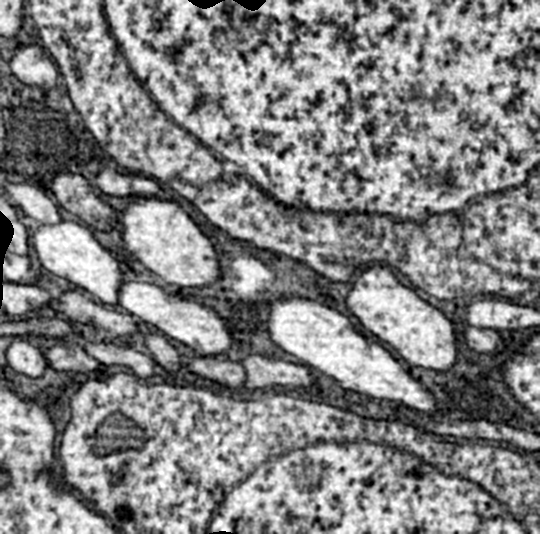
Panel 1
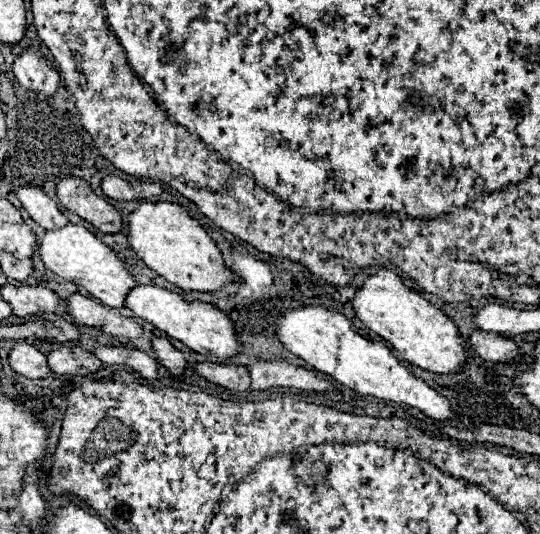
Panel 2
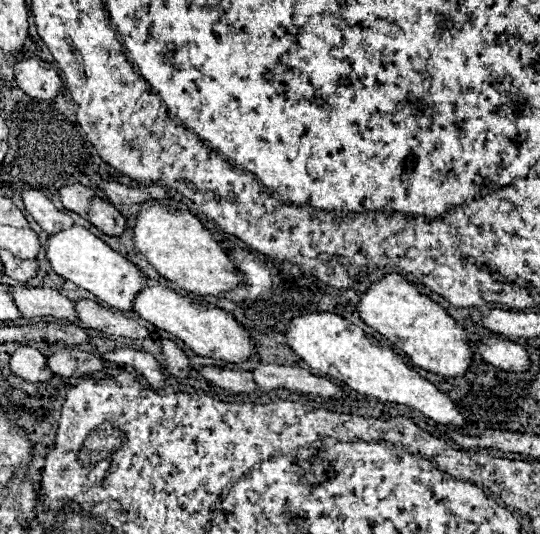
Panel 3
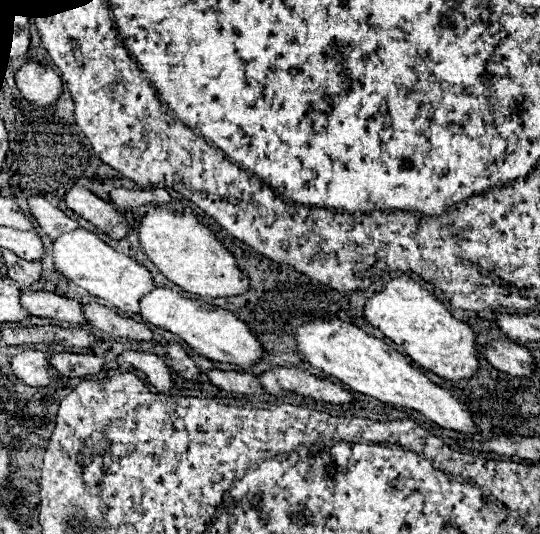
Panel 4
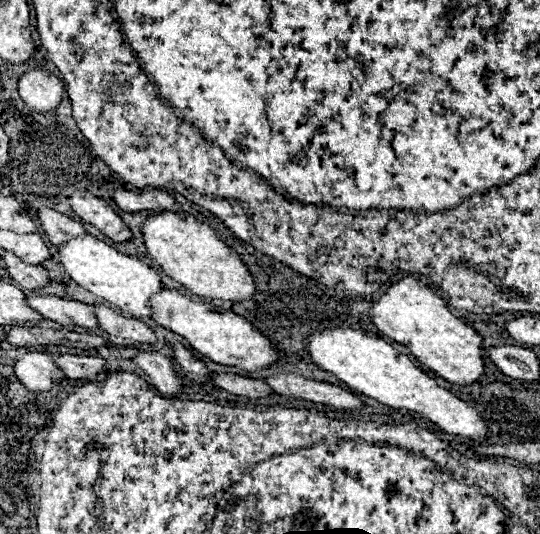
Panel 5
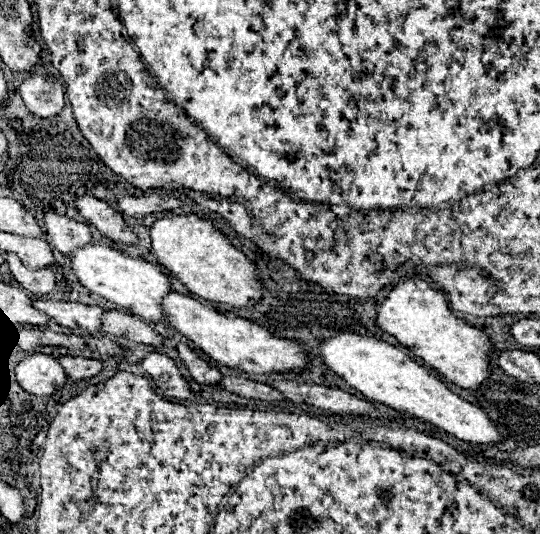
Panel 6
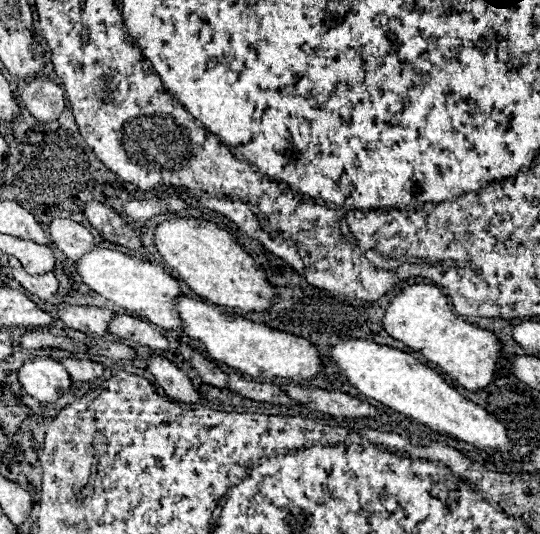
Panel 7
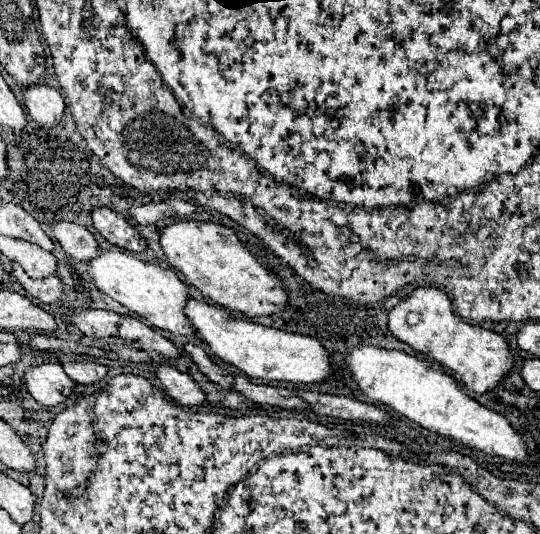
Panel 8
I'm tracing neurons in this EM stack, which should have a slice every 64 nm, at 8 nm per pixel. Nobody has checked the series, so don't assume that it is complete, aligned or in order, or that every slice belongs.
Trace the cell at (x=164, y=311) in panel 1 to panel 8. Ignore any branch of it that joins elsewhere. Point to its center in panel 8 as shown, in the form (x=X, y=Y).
(x=265, y=353)

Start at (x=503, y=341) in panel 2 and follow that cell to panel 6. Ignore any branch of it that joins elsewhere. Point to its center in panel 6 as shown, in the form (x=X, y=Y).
(x=525, y=367)

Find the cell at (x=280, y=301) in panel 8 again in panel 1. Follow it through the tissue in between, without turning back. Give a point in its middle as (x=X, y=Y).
(x=160, y=236)

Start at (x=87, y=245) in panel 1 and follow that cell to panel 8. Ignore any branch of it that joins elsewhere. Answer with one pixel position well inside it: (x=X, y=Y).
(x=150, y=291)

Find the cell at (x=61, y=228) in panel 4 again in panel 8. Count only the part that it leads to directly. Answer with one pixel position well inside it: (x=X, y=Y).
(x=79, y=243)

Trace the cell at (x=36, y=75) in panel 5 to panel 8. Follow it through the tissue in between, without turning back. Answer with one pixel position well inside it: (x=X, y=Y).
(x=46, y=104)

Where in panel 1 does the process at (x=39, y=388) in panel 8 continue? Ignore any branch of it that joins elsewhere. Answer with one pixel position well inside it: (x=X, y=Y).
(x=24, y=358)

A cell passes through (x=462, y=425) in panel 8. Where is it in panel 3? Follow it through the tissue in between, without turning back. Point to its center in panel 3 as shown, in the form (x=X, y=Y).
(x=327, y=342)

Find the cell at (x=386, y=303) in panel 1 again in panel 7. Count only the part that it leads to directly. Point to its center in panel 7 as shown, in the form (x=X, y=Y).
(x=419, y=317)

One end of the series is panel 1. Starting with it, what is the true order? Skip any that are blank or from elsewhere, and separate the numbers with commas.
1, 2, 3, 4, 5, 6, 7, 8

